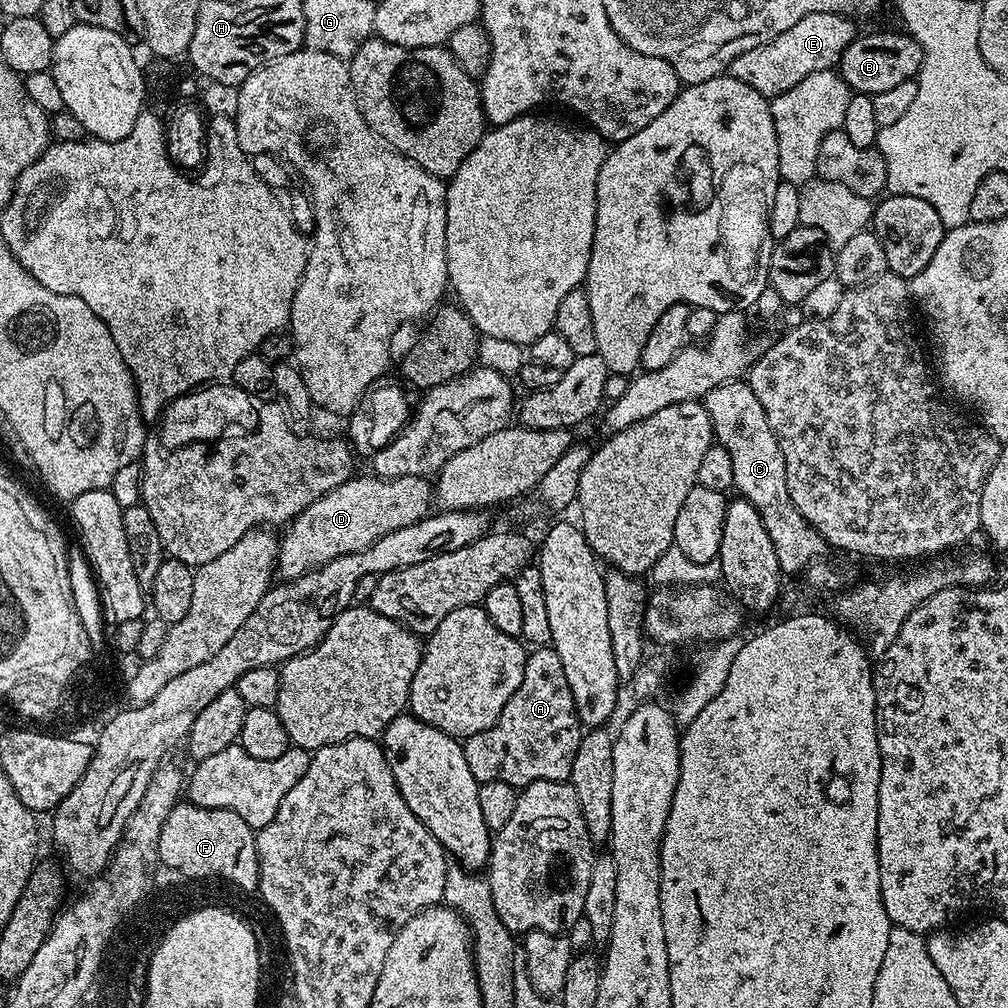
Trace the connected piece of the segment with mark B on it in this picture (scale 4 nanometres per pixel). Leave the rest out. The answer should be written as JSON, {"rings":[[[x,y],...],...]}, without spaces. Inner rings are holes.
{"rings":[[[903,31],[900,32],[876,32],[873,36],[864,37],[861,35],[846,46],[838,63],[838,71],[853,93],[875,94],[882,90],[891,90],[894,86],[898,86],[898,82],[906,82],[920,75],[920,67],[924,65],[922,46],[913,36],[909,36]]]}

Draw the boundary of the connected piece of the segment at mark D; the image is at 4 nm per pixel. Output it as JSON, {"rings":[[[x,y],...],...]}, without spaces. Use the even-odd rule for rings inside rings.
{"rings":[[[375,474],[367,475],[357,475],[342,486],[330,490],[322,498],[315,500],[309,508],[299,512],[296,519],[287,525],[288,534],[278,544],[278,572],[279,575],[284,575],[281,577],[285,581],[296,580],[302,574],[339,556],[364,552],[386,534],[402,530],[429,515],[431,508],[428,507],[434,504],[434,488],[431,483],[428,485],[429,481],[425,477],[399,476],[393,480],[385,480]]]}

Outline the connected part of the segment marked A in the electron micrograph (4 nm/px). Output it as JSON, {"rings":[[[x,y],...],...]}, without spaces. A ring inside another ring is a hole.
{"rings":[[[540,646],[529,651],[522,686],[514,690],[498,722],[494,722],[494,726],[463,741],[466,766],[470,766],[470,774],[474,774],[476,783],[479,785],[486,782],[506,782],[517,790],[523,790],[527,784],[533,784],[539,780],[567,781],[572,775],[581,735],[580,716],[576,712],[570,682],[566,682],[566,670],[562,670],[562,658],[558,658],[555,648]]]}

